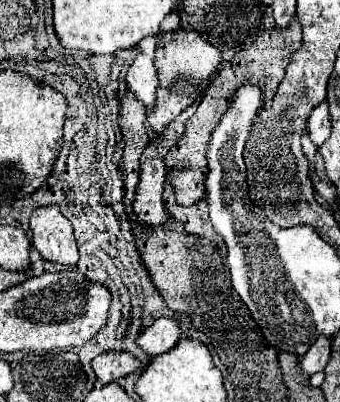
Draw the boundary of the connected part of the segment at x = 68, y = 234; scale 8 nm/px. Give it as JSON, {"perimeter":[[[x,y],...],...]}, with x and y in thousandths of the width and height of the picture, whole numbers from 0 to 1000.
{"perimeter":[[[165,507],[112,512],[88,537],[94,612],[135,647],[176,657],[224,657],[229,612],[212,582],[212,557],[182,537]]]}

